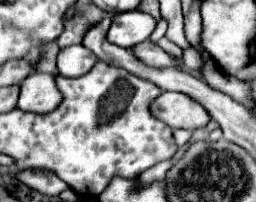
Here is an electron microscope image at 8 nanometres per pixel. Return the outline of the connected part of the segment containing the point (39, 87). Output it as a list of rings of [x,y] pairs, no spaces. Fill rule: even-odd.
[[[32,73],[20,83],[18,109],[32,113],[48,113],[60,103],[60,93],[56,91],[54,75]]]

